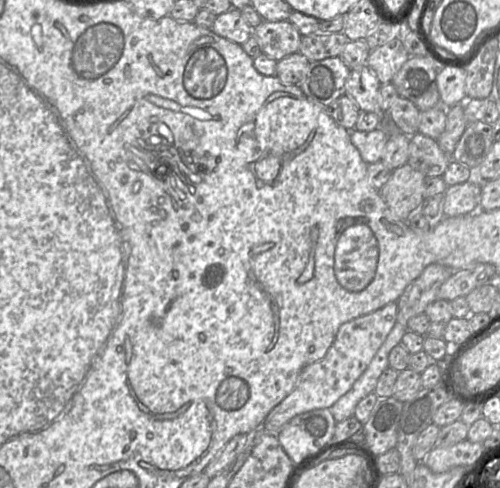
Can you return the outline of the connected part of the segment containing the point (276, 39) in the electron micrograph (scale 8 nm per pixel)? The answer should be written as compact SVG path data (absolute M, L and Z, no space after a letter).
M263 21L253 29L263 54L279 61L299 51L302 35L289 21Z

